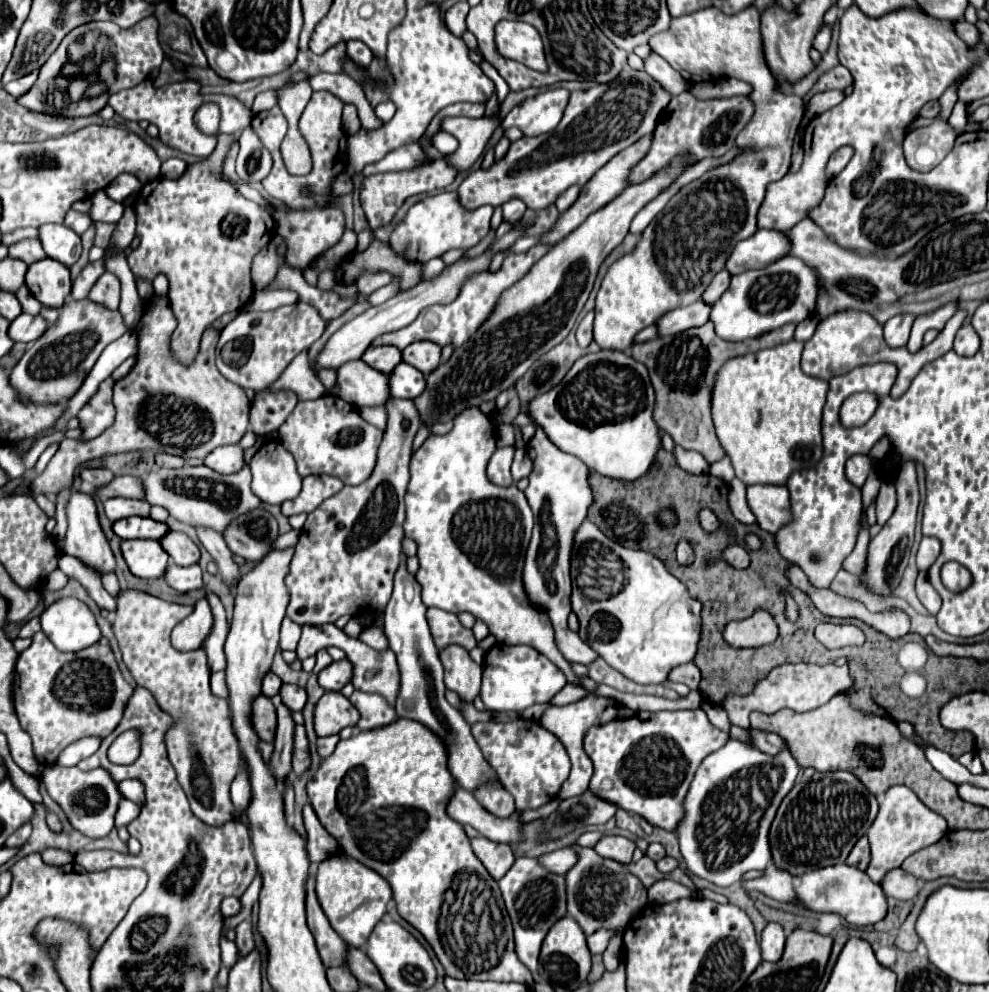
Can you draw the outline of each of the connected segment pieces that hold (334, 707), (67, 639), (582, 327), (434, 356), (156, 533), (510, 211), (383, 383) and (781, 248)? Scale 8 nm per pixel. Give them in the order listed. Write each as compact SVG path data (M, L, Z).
M336 691L324 693L322 699L316 705L314 711L314 729L318 737L340 733L344 727L354 727L358 723L360 715L352 707L352 703Z
M74 597L52 603L40 615L40 623L58 651L80 651L100 639L100 627L94 613Z
M588 311L576 329L576 341L580 347L588 347L592 343L592 319L594 319L594 311Z
M432 341L412 343L404 349L404 363L416 367L424 375L430 375L440 365L440 351L442 347Z
M128 517L114 523L114 533L122 539L162 539L170 527L150 517Z
M510 199L502 205L502 217L504 217L504 221L508 221L512 225L516 225L524 217L524 211L526 211L526 205L520 199Z
M362 359L348 361L338 369L338 385L340 397L358 409L384 407L392 397L388 375L368 367Z
M758 229L756 235L740 241L734 247L734 251L726 263L726 269L732 275L744 273L748 269L764 269L772 261L782 259L788 253L790 253L790 241L788 241L786 233Z

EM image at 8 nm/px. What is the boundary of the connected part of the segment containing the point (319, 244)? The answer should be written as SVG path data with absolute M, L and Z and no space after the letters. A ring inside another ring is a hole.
M318 197L318 207L310 211L292 211L292 213L282 213L274 211L274 221L276 221L276 233L282 235L288 241L288 251L286 251L286 261L296 267L296 269L306 269L310 261L314 261L322 251L332 247L344 233L344 215L340 209L330 209L328 199Z

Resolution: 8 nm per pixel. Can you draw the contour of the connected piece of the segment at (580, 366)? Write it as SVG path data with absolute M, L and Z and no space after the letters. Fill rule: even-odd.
M600 351L600 353L590 353L580 357L558 387L530 401L528 411L532 419L538 425L542 425L548 439L556 447L584 461L588 469L604 477L634 481L648 475L662 447L660 427L654 421L654 405L656 405L656 397L648 377L648 369L640 361L634 361L630 355L622 351Z

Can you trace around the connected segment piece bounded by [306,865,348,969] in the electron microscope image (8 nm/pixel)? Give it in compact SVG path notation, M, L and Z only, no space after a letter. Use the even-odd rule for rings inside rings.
M312 865L312 873L306 885L306 915L308 915L308 927L314 935L316 949L320 953L320 959L324 967L342 967L346 965L346 955L348 955L348 945L336 935L336 931L330 927L314 891L314 875L316 869Z

